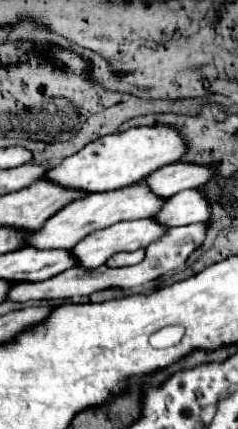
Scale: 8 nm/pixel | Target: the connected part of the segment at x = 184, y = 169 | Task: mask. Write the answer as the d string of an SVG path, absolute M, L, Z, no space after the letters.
M176 161L154 171L150 177L146 177L146 183L154 193L160 193L160 197L172 197L180 191L206 185L216 175L218 175L218 169L212 165Z

